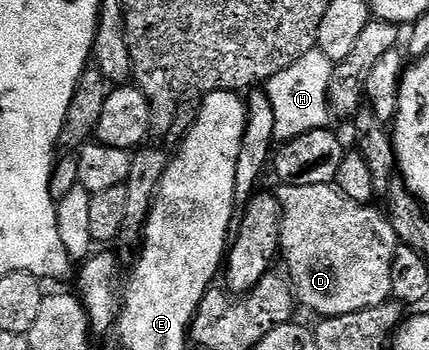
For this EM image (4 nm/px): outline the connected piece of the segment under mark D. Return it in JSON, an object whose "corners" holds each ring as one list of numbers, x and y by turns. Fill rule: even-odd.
{"corners":[[284,185,279,188,280,201,280,249,282,259,292,270,290,282,301,308,309,307,320,317,338,317,346,313,358,313,362,309,374,309,392,299,390,269,394,265,394,253,398,240,394,225,390,225,387,214,368,203,359,203,345,195,339,186]]}

